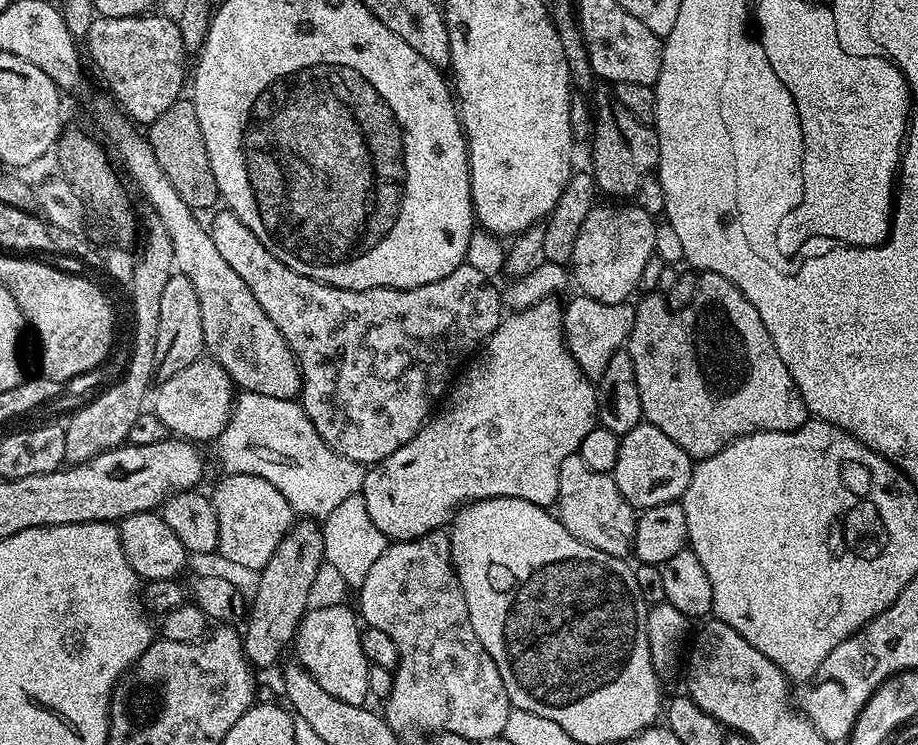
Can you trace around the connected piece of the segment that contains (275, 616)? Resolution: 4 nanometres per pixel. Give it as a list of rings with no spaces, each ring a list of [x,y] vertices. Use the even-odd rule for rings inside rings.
[[[300,518],[293,523],[292,529],[278,542],[278,550],[270,554],[270,562],[259,569],[261,578],[259,579],[258,596],[251,600],[250,608],[252,613],[248,616],[248,629],[243,629],[242,639],[244,642],[244,652],[248,655],[248,663],[253,669],[268,668],[284,652],[284,647],[291,645],[296,638],[296,632],[300,628],[300,623],[305,612],[310,607],[308,599],[312,596],[312,587],[316,584],[316,579],[320,576],[320,567],[325,567],[324,558],[324,530],[315,519]]]

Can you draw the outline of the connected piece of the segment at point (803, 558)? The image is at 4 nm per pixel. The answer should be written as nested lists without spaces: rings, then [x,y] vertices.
[[[810,418],[793,432],[751,432],[734,442],[730,442],[718,454],[705,460],[695,461],[690,486],[686,486],[686,494],[682,498],[682,505],[689,526],[688,544],[690,550],[702,562],[706,575],[710,577],[710,590],[714,590],[712,612],[715,619],[726,626],[738,630],[754,650],[762,650],[774,666],[784,671],[789,681],[807,682],[815,676],[822,666],[826,654],[834,650],[834,638],[820,638],[820,618],[810,616],[810,584],[818,582],[818,574],[830,574],[834,568],[820,568],[820,464],[816,464],[816,423]]]

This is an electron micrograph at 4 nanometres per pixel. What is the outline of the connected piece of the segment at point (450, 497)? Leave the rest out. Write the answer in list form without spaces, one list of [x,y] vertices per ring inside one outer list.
[[[545,298],[526,309],[505,315],[494,330],[494,334],[479,349],[478,355],[463,369],[463,372],[459,379],[451,385],[450,391],[443,401],[444,409],[442,409],[442,404],[435,415],[424,421],[418,434],[414,434],[414,438],[410,438],[410,442],[406,442],[406,446],[398,446],[398,450],[394,450],[394,454],[390,454],[379,464],[371,465],[364,473],[362,495],[366,502],[366,514],[370,514],[374,526],[378,526],[378,530],[382,530],[382,534],[388,537],[389,541],[413,540],[419,536],[425,536],[428,532],[437,531],[441,527],[440,520],[451,521],[459,509],[471,504],[474,500],[522,498],[526,502],[534,502],[539,508],[555,505],[558,498],[558,474],[562,470],[562,462],[566,462],[566,458],[577,455],[582,446],[582,438],[586,438],[586,434],[590,434],[590,430],[594,430],[598,426],[596,384],[584,377],[578,362],[574,362],[574,358],[566,346],[562,304],[561,301],[556,301],[556,298]]]

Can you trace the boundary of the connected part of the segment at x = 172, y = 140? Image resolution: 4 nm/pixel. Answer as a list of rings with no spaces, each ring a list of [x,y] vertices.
[[[181,98],[174,102],[152,124],[147,125],[146,135],[158,166],[166,173],[166,178],[178,190],[182,202],[193,210],[215,209],[220,200],[218,182],[214,182],[214,170],[210,170],[210,154],[206,154],[206,138],[202,138],[202,126],[198,126],[198,110],[191,99]]]

